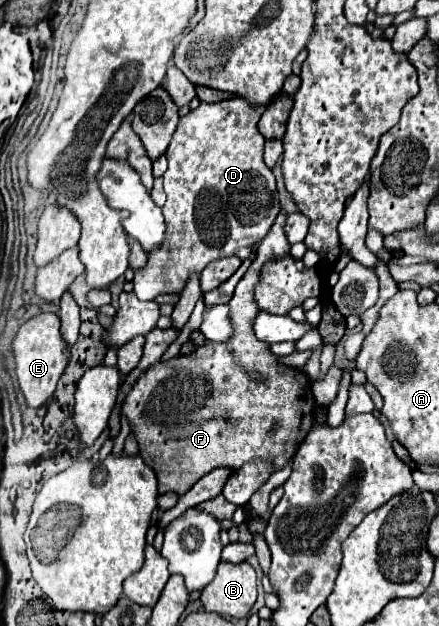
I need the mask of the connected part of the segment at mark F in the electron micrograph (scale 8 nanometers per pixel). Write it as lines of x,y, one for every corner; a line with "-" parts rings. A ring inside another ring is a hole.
285,211
279,213
275,225
269,235
261,241
255,261
249,265
247,273
235,287
229,305
229,319
233,325
233,333
225,343
205,341
205,345
197,347
189,355
179,355
167,361
157,361
153,367
145,371
129,391
123,403
123,415
129,417
131,429
137,435
139,453
143,461
153,467
159,481
159,493
175,491
177,495
185,495
203,475
213,469
227,467
231,471
241,469
245,463
253,459
269,459
273,471
283,469
297,447
305,441
307,433
315,421
315,397
311,391
309,377
295,367
289,367
279,361
275,353
271,353
269,343
261,343
253,335
253,319
259,313
255,301
255,287
261,279
261,267
273,259
283,259
289,253
289,243
283,231
-
251,373
259,373
259,379
251,379

